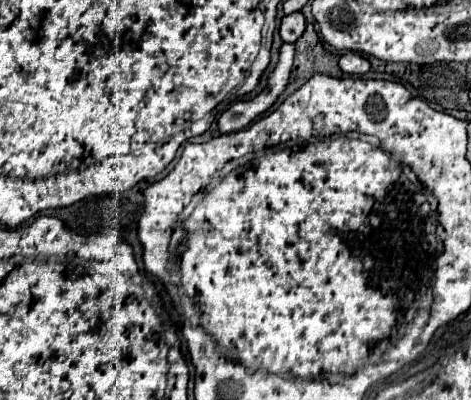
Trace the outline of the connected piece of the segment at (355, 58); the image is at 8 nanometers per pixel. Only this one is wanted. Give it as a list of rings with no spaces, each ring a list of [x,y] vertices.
[[[346,53],[340,57],[340,69],[348,75],[362,75],[370,71],[370,61],[358,53]]]

